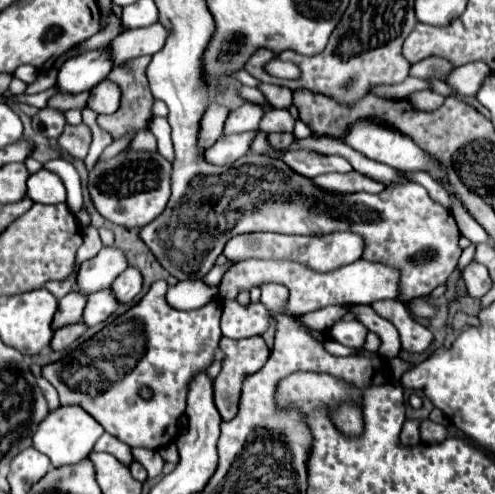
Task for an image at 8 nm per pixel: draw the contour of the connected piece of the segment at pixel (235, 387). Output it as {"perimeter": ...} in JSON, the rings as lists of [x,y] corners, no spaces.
{"perimeter":[[[250,336],[250,338],[242,338],[242,340],[222,338],[220,348],[224,350],[226,358],[224,358],[224,364],[222,364],[222,372],[214,380],[214,402],[216,402],[216,408],[222,416],[222,420],[232,420],[232,416],[238,412],[242,382],[246,380],[246,376],[256,374],[266,364],[270,352],[268,352],[266,342],[262,340],[262,336]]]}

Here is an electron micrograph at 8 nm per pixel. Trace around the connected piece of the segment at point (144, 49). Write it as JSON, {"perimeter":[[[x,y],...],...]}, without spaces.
{"perimeter":[[[160,22],[122,32],[122,36],[116,36],[110,42],[110,50],[114,52],[114,66],[130,58],[138,58],[142,54],[150,54],[150,56],[156,54],[158,50],[164,48],[166,36],[168,30]]]}

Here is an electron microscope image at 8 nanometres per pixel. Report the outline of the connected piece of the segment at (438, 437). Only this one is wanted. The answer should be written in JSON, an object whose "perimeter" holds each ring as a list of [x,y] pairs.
{"perimeter":[[[424,420],[420,426],[420,432],[422,432],[422,442],[426,444],[436,444],[446,438],[446,428],[432,420]]]}

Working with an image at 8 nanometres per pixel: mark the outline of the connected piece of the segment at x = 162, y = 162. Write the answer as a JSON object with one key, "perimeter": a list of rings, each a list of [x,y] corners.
{"perimeter":[[[124,150],[110,160],[96,160],[88,172],[88,192],[94,208],[110,222],[126,228],[142,228],[150,224],[170,198],[170,172],[172,164],[158,152]]]}

